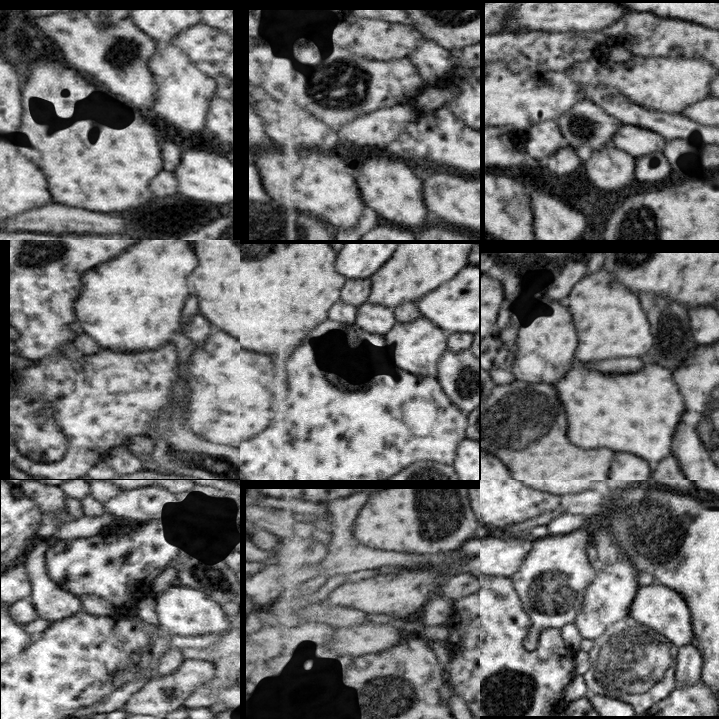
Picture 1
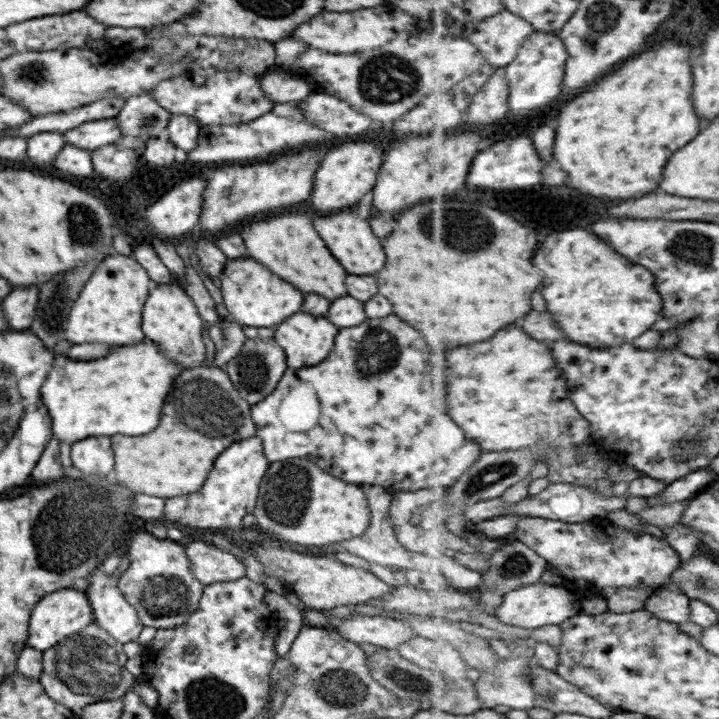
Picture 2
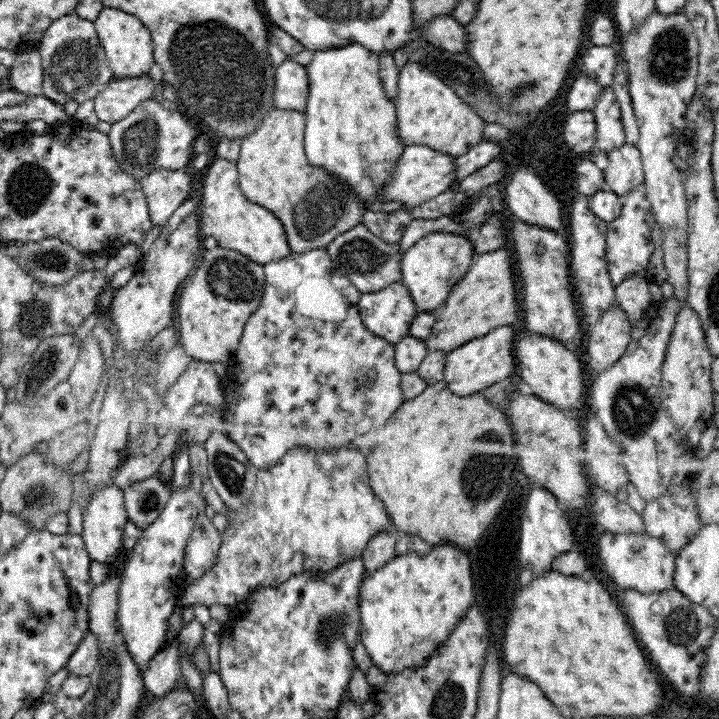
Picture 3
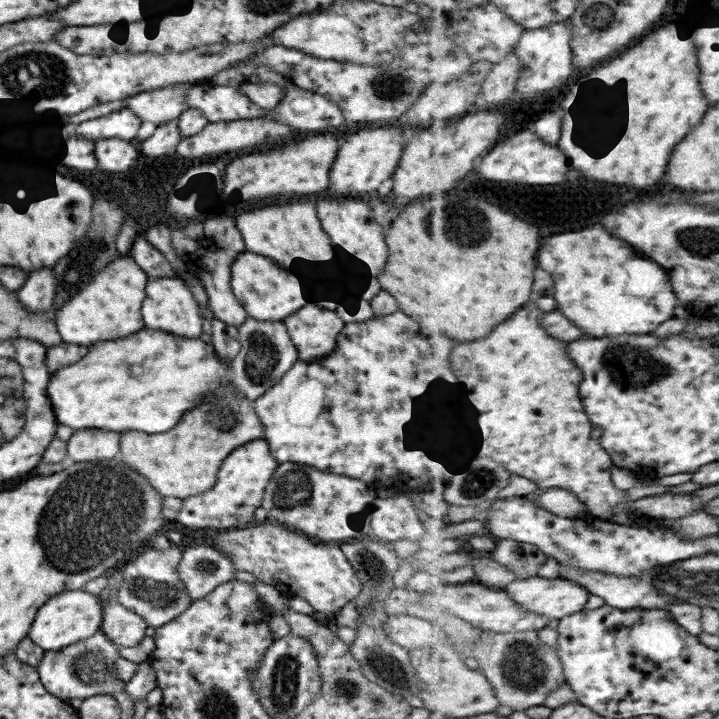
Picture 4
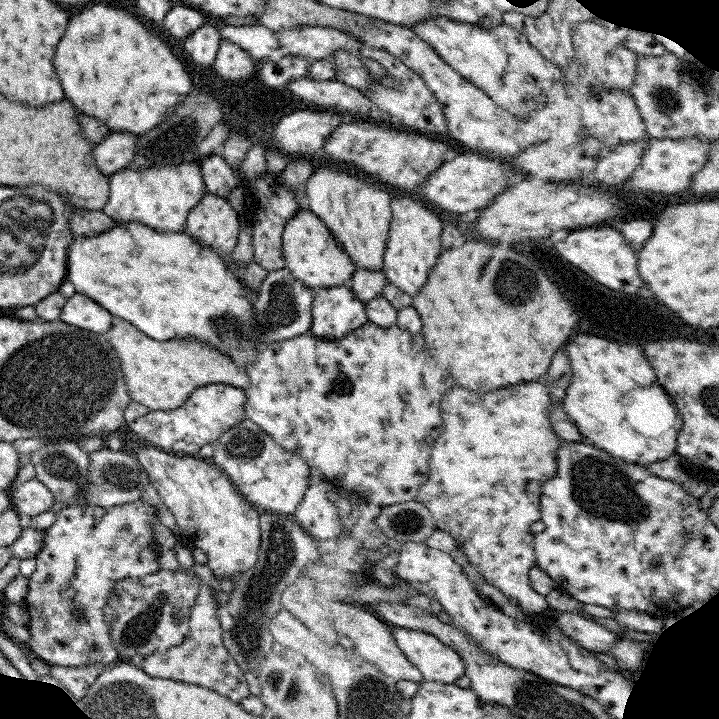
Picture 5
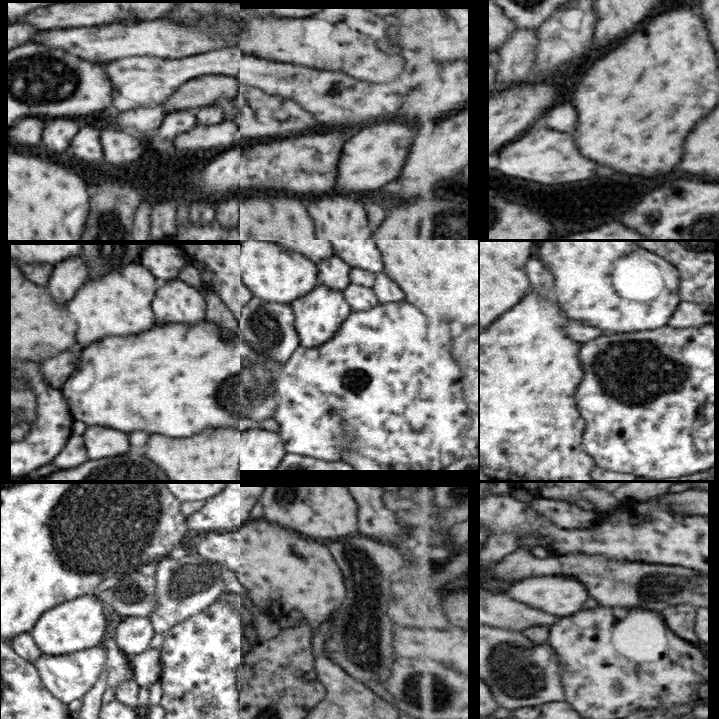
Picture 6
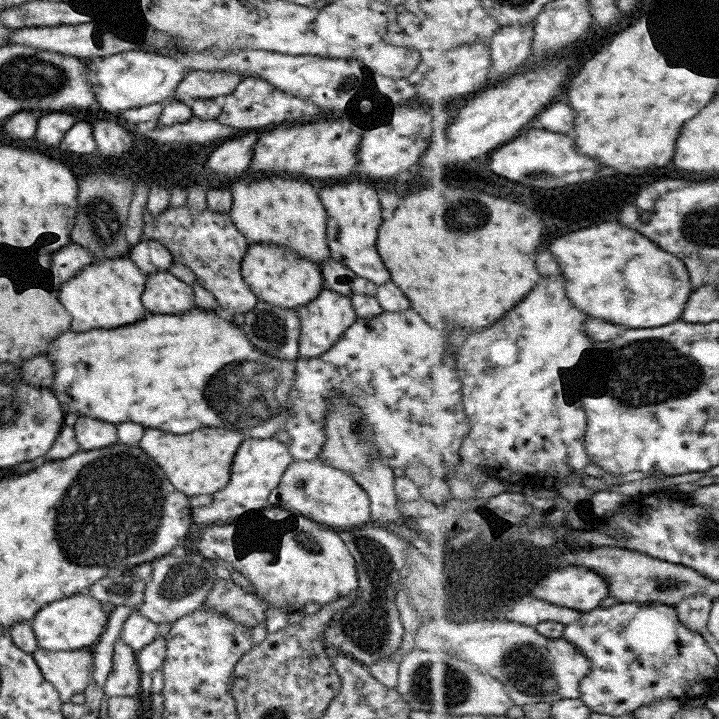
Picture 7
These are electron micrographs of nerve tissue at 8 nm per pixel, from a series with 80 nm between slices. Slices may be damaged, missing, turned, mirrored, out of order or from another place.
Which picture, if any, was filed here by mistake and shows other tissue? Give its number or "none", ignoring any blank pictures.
none

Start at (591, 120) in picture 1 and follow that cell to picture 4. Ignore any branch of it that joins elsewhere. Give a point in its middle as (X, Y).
(157, 107)

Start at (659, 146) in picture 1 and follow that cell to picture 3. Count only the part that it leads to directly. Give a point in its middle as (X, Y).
(607, 115)

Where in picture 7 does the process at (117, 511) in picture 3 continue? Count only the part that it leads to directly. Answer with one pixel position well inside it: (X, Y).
(581, 589)

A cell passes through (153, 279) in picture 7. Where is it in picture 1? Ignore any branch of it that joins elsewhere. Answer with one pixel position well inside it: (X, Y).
(547, 342)

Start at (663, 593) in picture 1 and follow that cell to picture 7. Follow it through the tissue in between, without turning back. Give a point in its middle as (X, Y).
(77, 622)

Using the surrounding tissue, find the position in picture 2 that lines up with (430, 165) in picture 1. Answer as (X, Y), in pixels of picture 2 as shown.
(297, 155)

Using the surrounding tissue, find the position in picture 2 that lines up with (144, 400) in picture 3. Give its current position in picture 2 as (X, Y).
(417, 571)

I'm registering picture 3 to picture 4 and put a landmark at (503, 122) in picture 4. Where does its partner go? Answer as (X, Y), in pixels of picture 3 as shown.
(585, 521)

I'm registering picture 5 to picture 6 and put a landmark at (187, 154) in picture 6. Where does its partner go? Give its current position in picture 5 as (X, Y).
(292, 94)

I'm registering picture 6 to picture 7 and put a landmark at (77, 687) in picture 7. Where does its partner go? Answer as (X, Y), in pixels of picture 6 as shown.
(78, 692)

